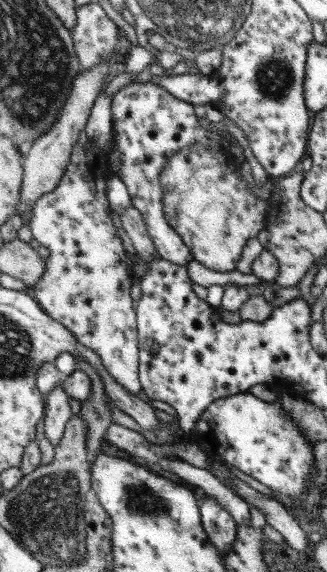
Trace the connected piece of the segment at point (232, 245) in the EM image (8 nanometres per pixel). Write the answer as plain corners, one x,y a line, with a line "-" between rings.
191,145
174,155
162,173
166,217
190,247
195,261
217,272
235,270
247,240
266,227
267,199
255,196
247,188
247,182
225,152
213,155
206,147

